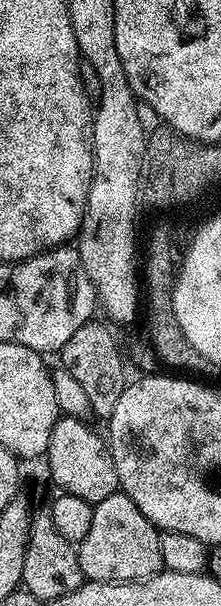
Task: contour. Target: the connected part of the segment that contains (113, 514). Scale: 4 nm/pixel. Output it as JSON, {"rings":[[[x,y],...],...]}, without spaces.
{"rings":[[[111,493],[92,506],[90,531],[78,543],[80,570],[89,581],[145,581],[164,569],[160,534],[127,495]]]}

